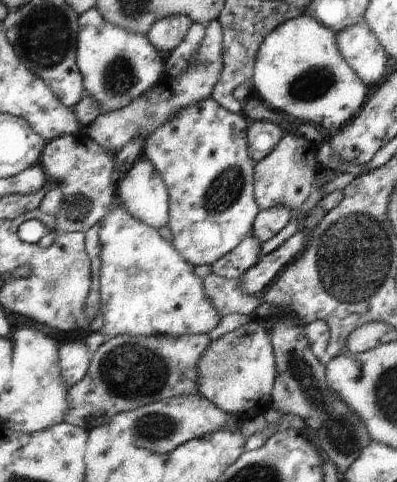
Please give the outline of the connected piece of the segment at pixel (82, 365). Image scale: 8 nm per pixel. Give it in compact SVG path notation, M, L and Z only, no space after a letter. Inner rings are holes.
M79 341L64 343L58 351L59 369L69 388L81 381L89 369L91 352Z

